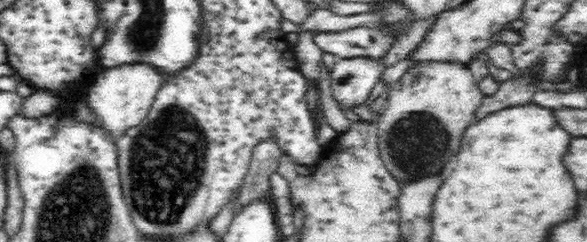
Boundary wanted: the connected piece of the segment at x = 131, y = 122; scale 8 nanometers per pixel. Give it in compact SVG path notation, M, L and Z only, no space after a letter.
M147 64L123 65L103 70L83 92L83 103L93 110L97 117L94 126L101 128L114 140L119 140L147 118L149 110L156 98L156 92L164 83L159 71Z

